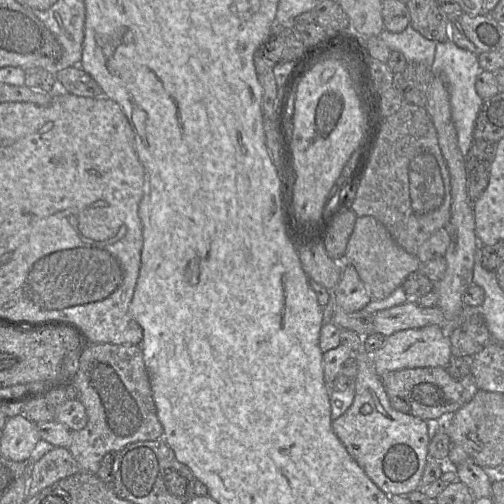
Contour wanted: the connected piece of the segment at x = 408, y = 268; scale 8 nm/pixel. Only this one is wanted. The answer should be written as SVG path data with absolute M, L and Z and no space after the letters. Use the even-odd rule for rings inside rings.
M373 216L356 218L353 232L348 240L344 261L357 271L371 300L382 300L400 287L407 276L420 269L416 255L402 249L391 237L385 226Z

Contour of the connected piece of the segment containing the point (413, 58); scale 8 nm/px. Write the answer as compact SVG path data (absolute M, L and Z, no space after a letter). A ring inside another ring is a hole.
M410 24L399 33L384 29L379 37L391 51L401 52L408 62L420 62L429 67L435 59L437 42L418 33Z

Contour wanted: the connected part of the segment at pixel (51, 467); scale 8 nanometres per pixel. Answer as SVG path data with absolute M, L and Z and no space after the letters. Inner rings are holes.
M54 447L40 460L31 464L31 477L26 501L61 479L81 472L81 468L68 448Z

